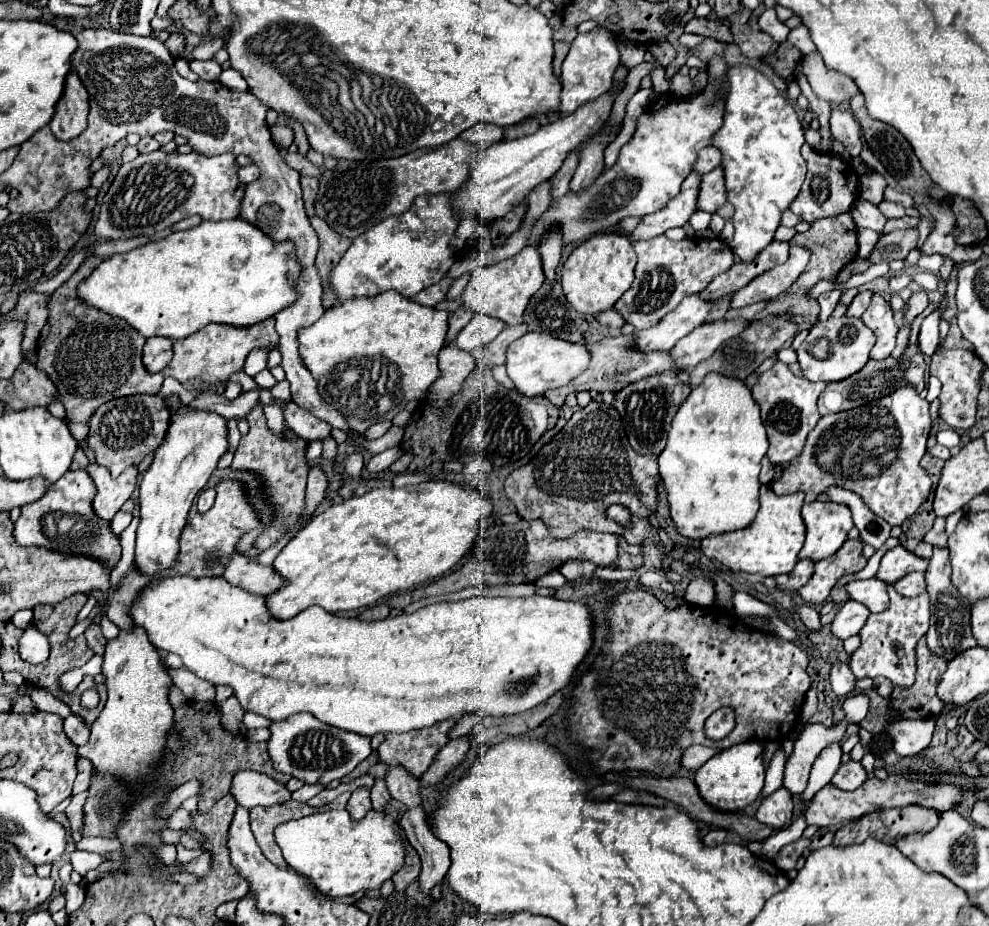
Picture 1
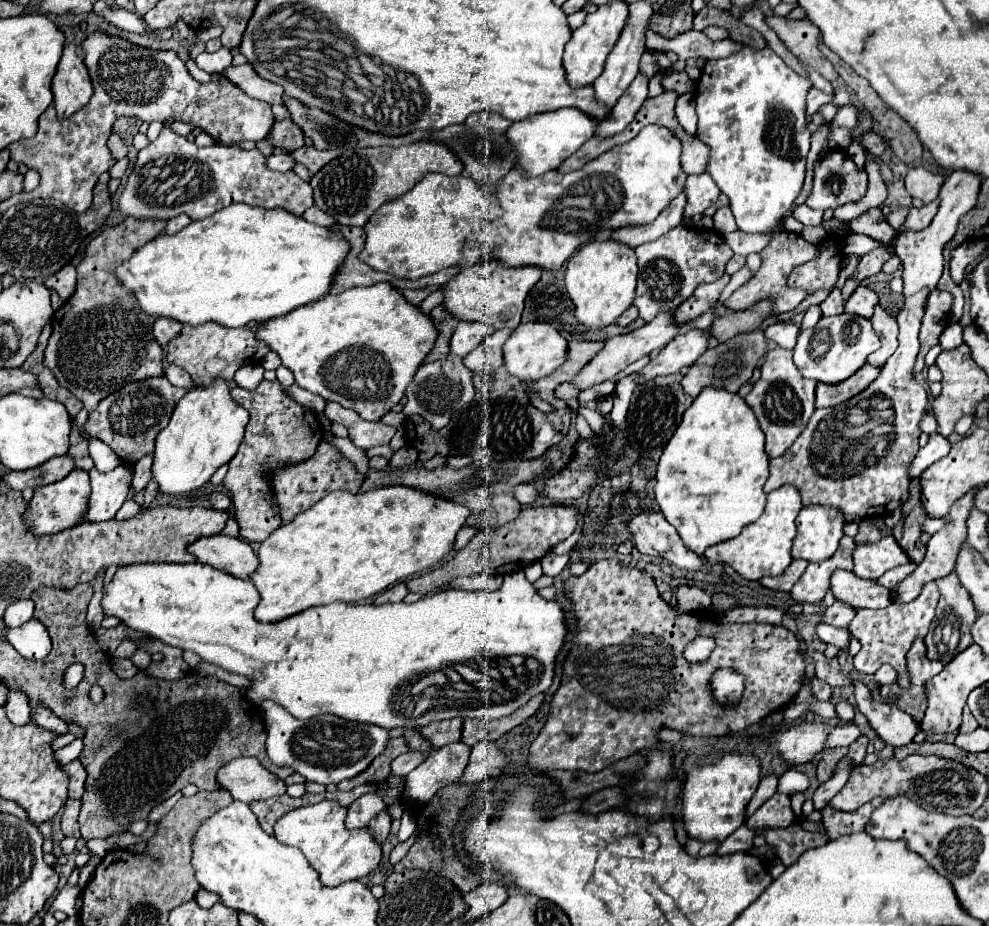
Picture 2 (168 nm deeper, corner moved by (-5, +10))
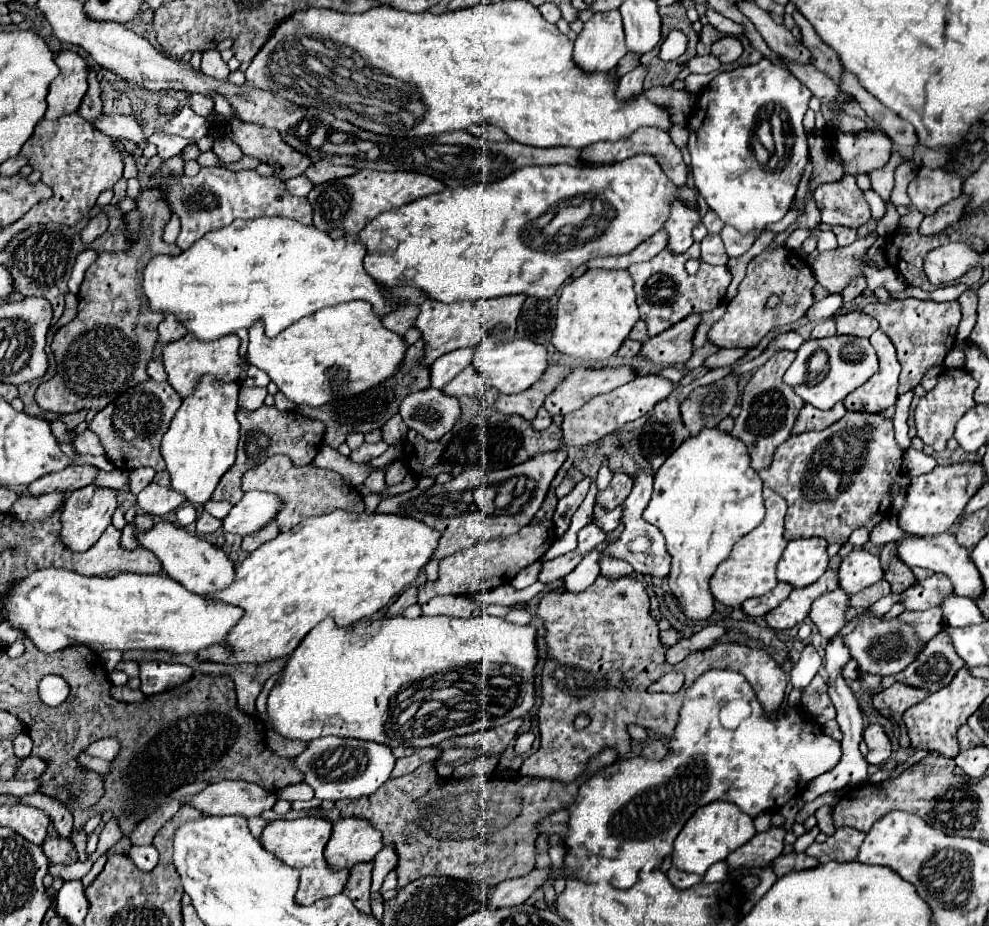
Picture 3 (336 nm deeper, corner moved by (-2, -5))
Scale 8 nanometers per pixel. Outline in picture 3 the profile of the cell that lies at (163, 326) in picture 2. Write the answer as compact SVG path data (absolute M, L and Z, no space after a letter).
M165 315L165 319L163 319L161 325L159 325L159 337L161 337L161 341L165 341L165 343L177 341L177 339L181 339L185 333L187 333L187 329L181 325L181 321L177 321L175 315Z

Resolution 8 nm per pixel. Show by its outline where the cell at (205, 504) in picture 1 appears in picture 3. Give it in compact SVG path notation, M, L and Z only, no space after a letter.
M249 491L223 519L223 529L235 535L251 535L267 527L281 511L283 501L279 495Z

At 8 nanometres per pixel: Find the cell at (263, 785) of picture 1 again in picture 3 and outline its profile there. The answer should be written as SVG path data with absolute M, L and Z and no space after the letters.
M219 781L211 783L199 795L185 797L183 805L195 807L203 815L243 815L257 817L261 811L271 809L277 797L255 783L245 781Z

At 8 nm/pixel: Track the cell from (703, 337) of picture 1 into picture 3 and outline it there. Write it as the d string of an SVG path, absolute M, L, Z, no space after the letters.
M645 375L645 377L635 377L633 381L625 383L623 387L617 387L611 393L597 395L591 401L587 401L583 407L579 407L577 411L563 417L563 423L561 423L563 443L567 447L581 447L581 445L595 443L601 437L605 437L609 433L613 433L615 429L623 427L625 423L647 415L671 391L673 391L673 383L669 379L665 379L661 375Z

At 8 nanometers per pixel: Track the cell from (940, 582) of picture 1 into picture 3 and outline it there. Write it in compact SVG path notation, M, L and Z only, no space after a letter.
M941 633L925 645L921 655L905 671L901 671L901 675L895 675L895 681L935 693L953 681L955 673L963 665L965 661L957 655L957 651L953 651L949 635Z

